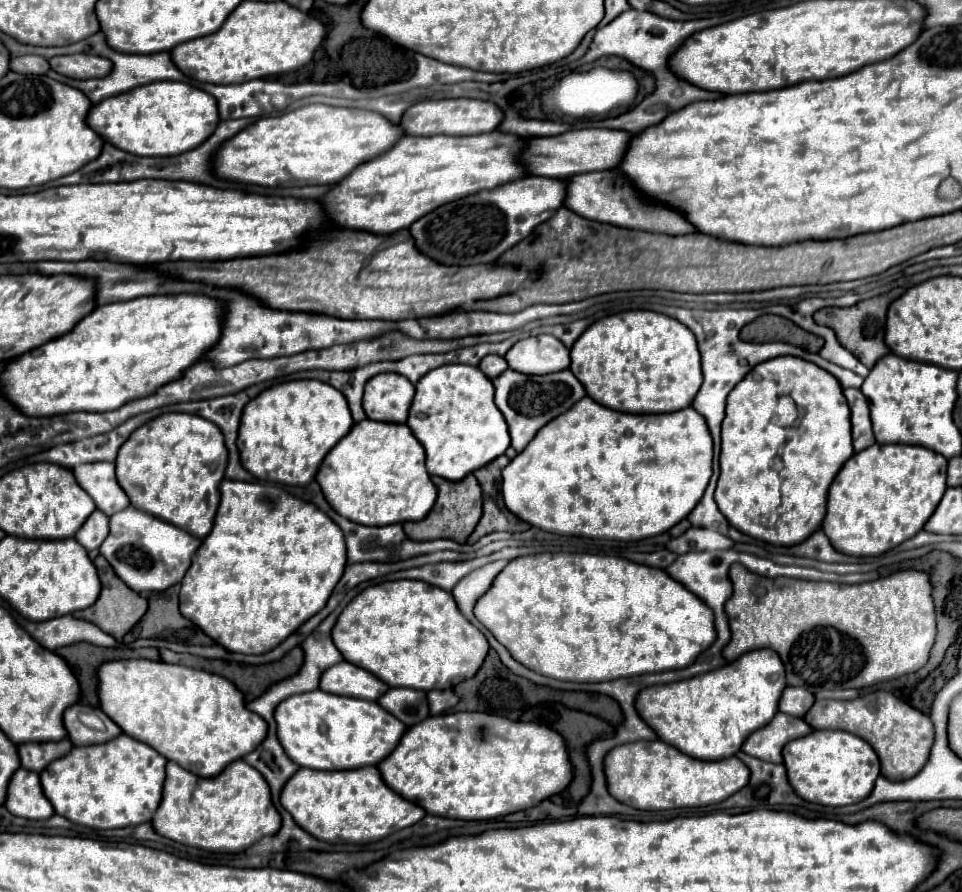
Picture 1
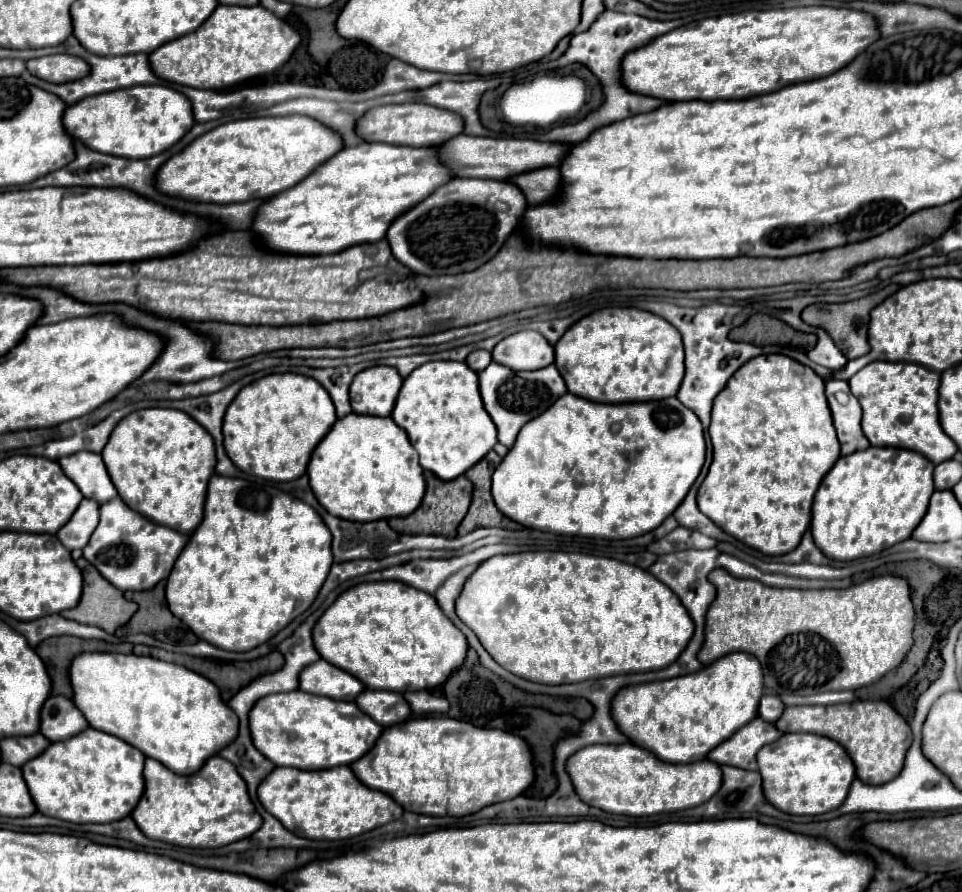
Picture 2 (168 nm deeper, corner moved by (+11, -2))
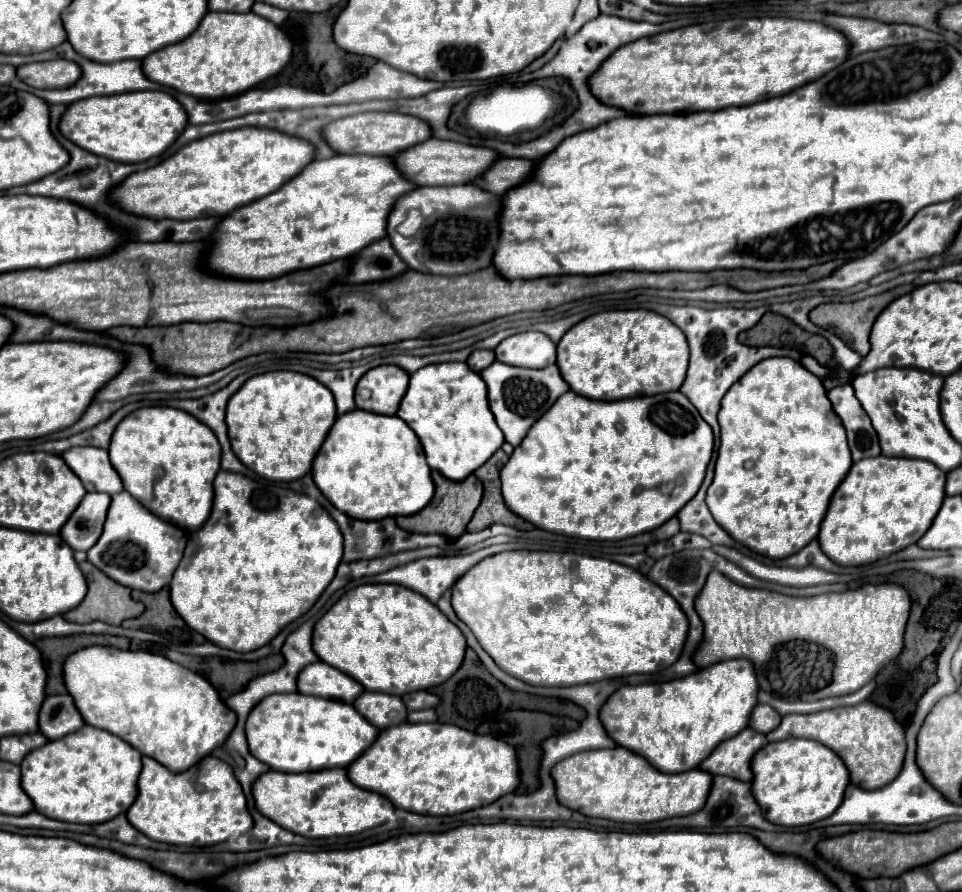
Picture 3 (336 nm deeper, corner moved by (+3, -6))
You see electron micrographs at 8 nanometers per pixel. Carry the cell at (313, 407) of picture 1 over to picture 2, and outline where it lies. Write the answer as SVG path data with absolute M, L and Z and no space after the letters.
M268 374L244 386L224 416L224 446L234 464L246 474L290 482L306 472L312 450L336 422L328 392L302 374Z

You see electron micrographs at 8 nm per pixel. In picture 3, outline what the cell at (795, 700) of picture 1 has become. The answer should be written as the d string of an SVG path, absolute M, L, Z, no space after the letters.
M758 704L752 712L752 718L750 718L750 728L754 728L756 732L762 732L762 734L768 734L772 732L774 728L778 728L778 724L782 722L782 716L768 704Z

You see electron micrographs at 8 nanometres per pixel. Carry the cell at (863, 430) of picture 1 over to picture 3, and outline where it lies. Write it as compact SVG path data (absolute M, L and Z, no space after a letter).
M842 384L830 390L828 394L834 412L840 416L846 432L848 432L848 444L852 452L852 460L858 462L862 458L880 456L878 436L870 424L868 414L864 412L860 400L854 394L854 388L850 384Z

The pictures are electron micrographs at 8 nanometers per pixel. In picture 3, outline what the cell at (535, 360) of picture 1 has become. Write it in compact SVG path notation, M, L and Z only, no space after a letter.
M542 332L514 334L502 340L494 354L498 362L522 368L544 368L556 364L556 344Z

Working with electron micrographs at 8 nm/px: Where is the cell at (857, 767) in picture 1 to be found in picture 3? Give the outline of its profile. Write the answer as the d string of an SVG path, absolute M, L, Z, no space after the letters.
M806 738L770 742L754 754L752 770L754 798L762 806L764 818L778 826L806 826L832 816L850 784L850 772L842 758L824 744Z

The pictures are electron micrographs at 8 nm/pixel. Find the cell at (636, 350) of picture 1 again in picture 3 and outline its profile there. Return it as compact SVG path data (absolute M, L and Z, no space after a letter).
M608 310L578 322L558 342L558 368L572 392L594 400L622 400L680 390L688 368L688 342L684 332L652 310Z

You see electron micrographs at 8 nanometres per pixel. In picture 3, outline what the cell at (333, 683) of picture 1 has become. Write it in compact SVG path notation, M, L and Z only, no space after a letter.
M314 662L298 674L298 692L352 704L364 688L354 678L338 672L338 668L326 662Z

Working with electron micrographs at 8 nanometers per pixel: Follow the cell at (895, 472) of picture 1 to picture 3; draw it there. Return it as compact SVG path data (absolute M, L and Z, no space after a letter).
M876 456L874 460L860 460L852 464L848 476L836 488L828 512L822 520L818 534L820 548L832 562L840 566L862 566L886 558L910 544L916 544L916 540L920 540L920 536L930 528L934 516L938 514L938 508L942 506L944 480L946 472L928 460Z

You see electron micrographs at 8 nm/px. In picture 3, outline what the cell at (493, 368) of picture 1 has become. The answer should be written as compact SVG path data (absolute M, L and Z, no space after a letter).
M474 350L468 358L468 366L474 370L474 372L482 372L484 368L488 368L492 362L496 360L494 352L492 350Z

